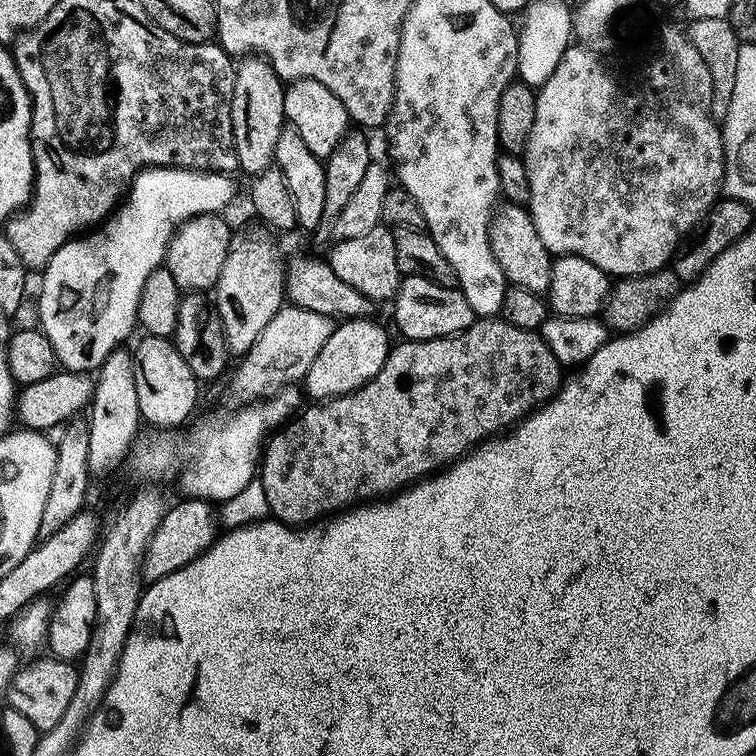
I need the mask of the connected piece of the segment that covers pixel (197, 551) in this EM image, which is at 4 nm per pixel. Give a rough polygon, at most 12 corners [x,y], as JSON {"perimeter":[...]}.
{"perimeter":[[180,498],[140,561],[145,581],[194,562],[218,535],[213,505]]}

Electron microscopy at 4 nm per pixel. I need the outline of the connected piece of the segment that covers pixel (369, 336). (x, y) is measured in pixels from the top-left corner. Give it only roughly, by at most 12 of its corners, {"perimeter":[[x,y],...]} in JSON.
{"perimeter":[[372,318],[344,320],[302,381],[313,401],[356,392],[388,357]]}

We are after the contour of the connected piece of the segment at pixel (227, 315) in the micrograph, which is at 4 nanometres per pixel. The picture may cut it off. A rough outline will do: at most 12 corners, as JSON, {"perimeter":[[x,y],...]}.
{"perimeter":[[237,227],[214,289],[228,351],[254,346],[286,304],[267,227]]}

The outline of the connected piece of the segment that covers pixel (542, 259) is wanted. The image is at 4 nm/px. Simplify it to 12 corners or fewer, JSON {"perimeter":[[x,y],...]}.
{"perimeter":[[525,205],[492,214],[490,250],[509,285],[547,293],[554,256]]}

